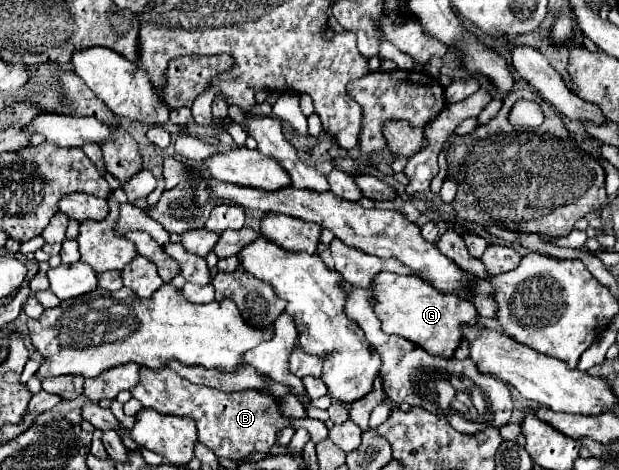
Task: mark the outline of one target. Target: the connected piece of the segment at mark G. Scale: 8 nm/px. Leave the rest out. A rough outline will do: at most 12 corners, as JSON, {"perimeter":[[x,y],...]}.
{"perimeter":[[376,275],[382,329],[452,359],[468,299],[416,275]]}

